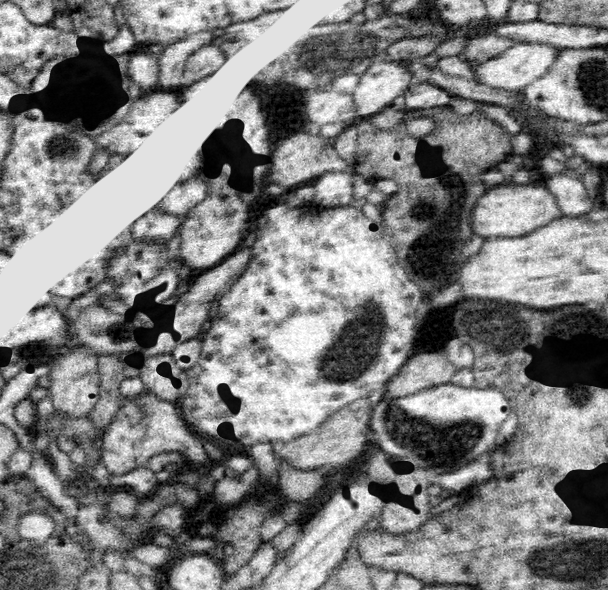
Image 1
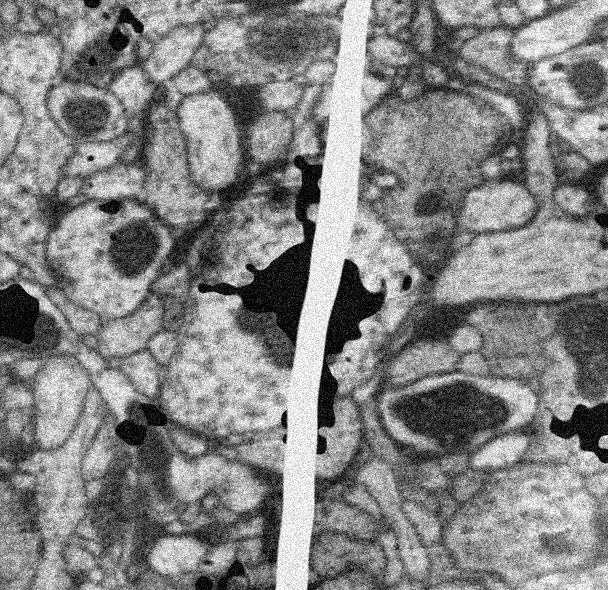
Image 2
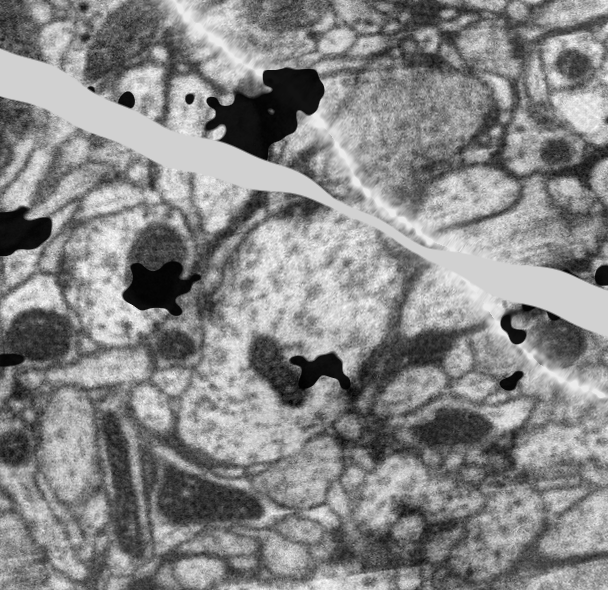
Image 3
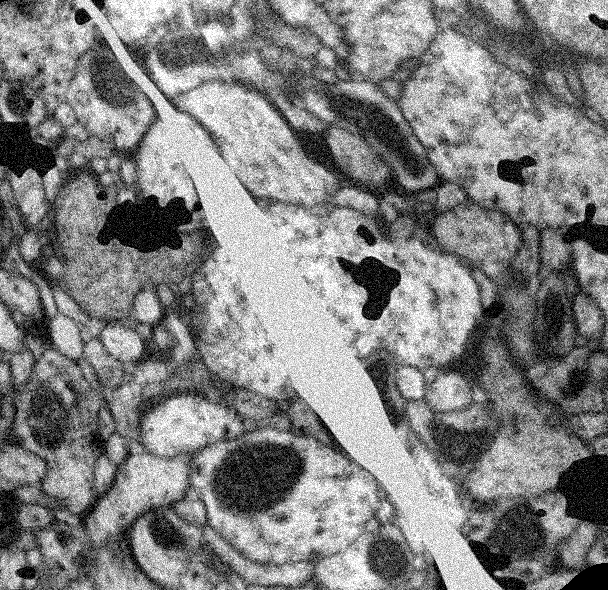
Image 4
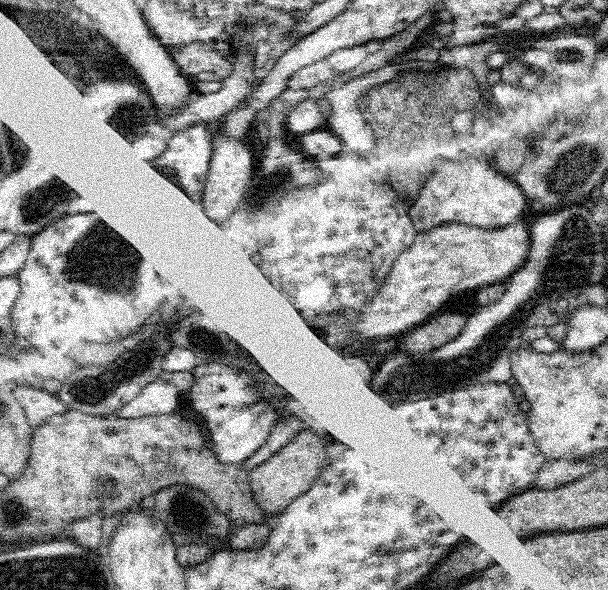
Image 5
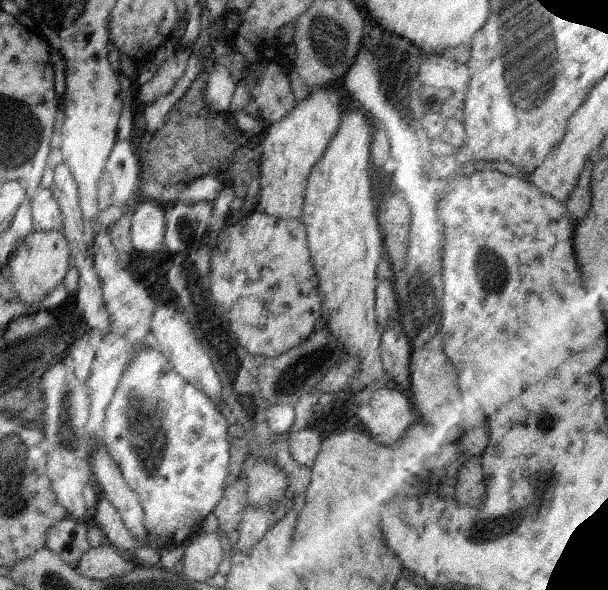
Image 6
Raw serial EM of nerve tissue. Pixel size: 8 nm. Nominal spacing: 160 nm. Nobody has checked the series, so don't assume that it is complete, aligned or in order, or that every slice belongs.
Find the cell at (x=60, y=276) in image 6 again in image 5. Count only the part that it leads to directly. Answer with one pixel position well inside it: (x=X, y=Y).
(x=196, y=57)

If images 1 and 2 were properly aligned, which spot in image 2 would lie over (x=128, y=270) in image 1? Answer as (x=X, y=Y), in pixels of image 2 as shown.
(x=93, y=253)

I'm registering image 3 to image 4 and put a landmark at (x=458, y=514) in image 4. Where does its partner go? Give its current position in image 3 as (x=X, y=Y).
(x=48, y=383)

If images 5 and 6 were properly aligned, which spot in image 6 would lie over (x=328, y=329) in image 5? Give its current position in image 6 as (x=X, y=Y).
(x=346, y=335)

